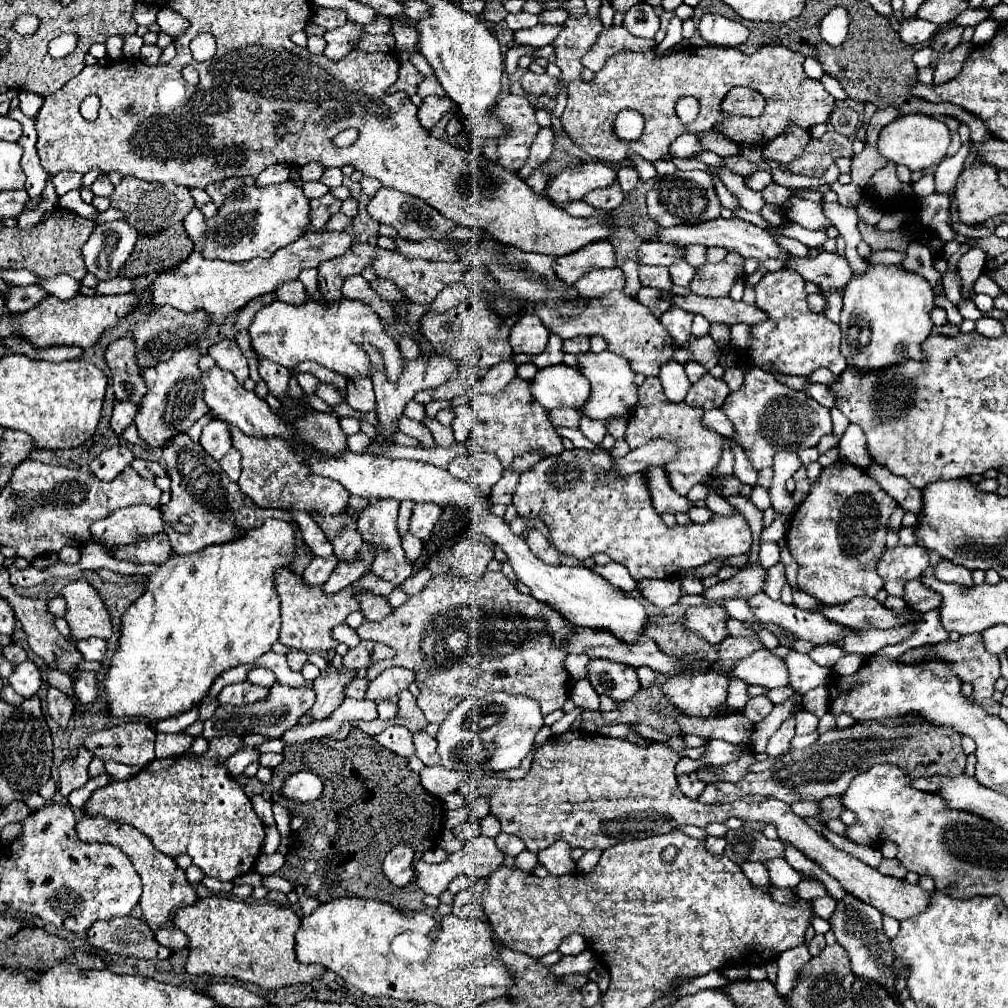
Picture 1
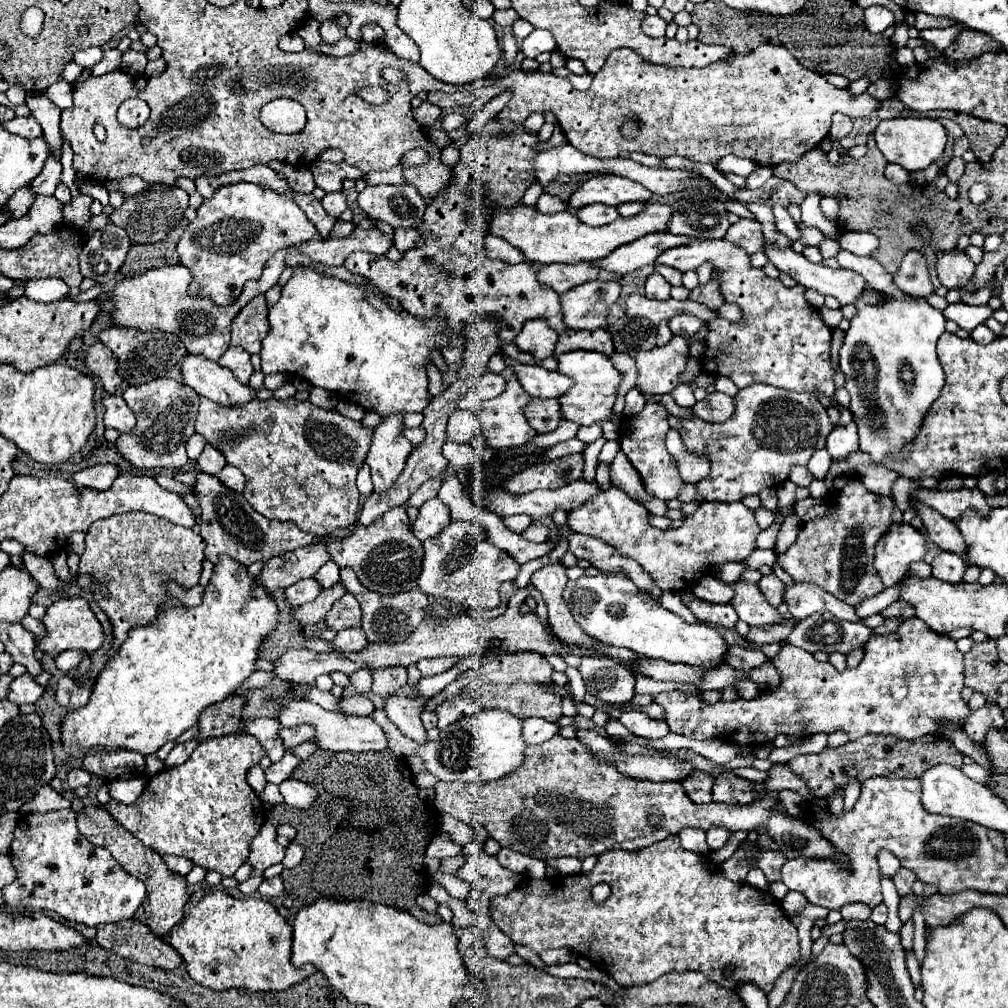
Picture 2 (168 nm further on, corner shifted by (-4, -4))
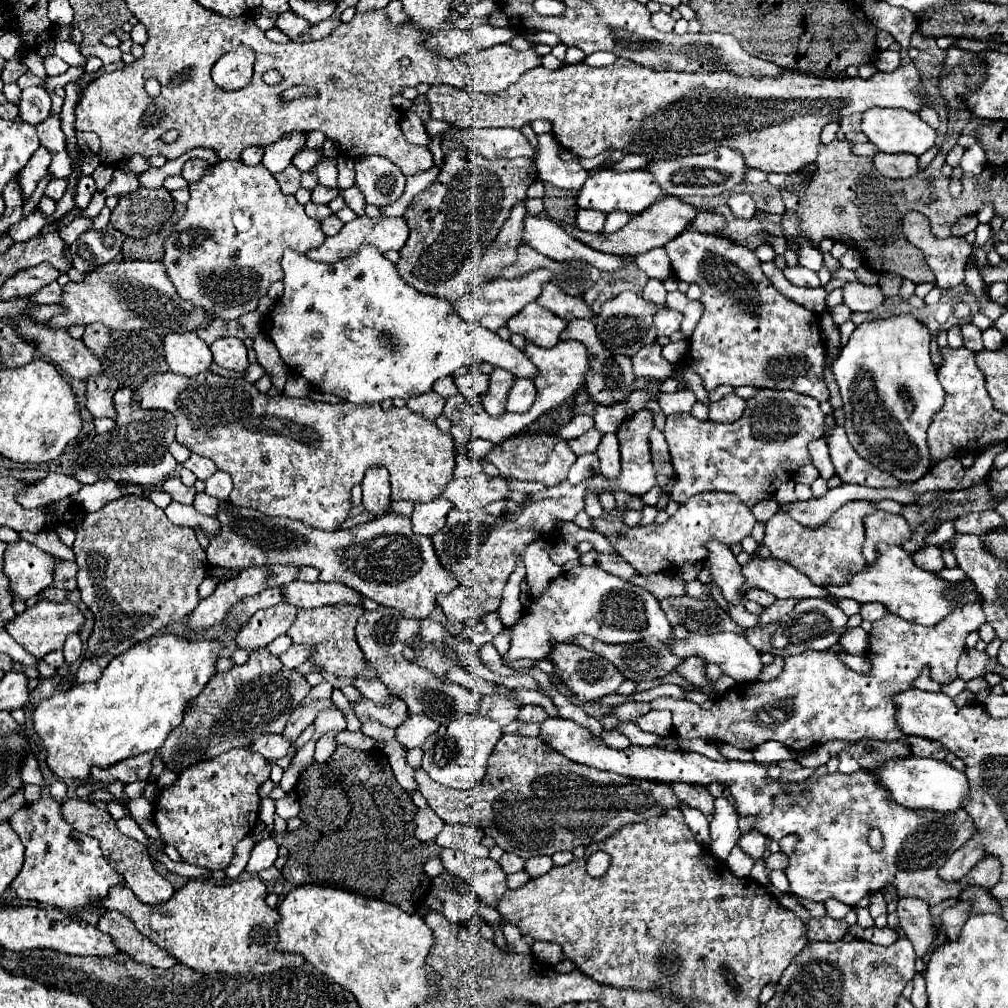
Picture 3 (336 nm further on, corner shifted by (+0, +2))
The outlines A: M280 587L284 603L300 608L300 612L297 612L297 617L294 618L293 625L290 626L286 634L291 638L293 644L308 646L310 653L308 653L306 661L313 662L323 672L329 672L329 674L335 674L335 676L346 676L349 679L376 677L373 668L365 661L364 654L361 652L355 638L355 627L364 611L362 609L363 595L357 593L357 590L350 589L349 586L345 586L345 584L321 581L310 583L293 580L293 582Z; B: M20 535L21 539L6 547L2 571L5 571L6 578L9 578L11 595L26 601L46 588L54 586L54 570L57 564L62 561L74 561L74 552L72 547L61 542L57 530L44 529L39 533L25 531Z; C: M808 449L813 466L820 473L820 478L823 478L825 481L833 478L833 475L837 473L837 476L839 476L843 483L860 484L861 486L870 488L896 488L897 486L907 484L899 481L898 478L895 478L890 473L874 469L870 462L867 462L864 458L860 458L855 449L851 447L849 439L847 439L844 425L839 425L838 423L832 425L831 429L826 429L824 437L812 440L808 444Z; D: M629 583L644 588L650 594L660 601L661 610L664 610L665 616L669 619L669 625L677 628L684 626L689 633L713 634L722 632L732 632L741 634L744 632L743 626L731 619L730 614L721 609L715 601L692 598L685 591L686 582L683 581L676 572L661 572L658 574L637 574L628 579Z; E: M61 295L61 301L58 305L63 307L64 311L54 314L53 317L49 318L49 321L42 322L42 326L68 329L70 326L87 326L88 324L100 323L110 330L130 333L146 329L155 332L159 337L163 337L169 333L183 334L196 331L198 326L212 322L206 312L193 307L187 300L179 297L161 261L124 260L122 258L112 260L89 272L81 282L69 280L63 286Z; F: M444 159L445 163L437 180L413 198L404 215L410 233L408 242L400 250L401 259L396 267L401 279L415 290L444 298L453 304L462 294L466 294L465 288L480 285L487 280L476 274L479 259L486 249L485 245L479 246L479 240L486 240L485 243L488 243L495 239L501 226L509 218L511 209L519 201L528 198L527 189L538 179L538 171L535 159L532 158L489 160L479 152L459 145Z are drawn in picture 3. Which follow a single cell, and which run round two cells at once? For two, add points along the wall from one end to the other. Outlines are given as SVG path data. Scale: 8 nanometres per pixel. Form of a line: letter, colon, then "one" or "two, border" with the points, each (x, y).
A: two, border (362, 606), (349, 603), (332, 603), (300, 611)
B: two, border (21, 539), (56, 555), (61, 561)
C: two, border (824, 437), (829, 457), (836, 472)
D: two, border (686, 593), (681, 596), (662, 597), (659, 600)
E: one
F: one

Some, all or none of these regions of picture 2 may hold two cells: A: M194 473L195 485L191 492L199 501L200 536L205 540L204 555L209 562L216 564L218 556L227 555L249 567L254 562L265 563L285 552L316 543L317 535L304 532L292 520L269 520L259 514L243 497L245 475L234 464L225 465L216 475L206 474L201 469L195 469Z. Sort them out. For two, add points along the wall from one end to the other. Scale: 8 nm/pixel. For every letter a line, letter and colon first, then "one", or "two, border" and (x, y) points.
A: two, border (216, 475), (231, 490), (241, 493)

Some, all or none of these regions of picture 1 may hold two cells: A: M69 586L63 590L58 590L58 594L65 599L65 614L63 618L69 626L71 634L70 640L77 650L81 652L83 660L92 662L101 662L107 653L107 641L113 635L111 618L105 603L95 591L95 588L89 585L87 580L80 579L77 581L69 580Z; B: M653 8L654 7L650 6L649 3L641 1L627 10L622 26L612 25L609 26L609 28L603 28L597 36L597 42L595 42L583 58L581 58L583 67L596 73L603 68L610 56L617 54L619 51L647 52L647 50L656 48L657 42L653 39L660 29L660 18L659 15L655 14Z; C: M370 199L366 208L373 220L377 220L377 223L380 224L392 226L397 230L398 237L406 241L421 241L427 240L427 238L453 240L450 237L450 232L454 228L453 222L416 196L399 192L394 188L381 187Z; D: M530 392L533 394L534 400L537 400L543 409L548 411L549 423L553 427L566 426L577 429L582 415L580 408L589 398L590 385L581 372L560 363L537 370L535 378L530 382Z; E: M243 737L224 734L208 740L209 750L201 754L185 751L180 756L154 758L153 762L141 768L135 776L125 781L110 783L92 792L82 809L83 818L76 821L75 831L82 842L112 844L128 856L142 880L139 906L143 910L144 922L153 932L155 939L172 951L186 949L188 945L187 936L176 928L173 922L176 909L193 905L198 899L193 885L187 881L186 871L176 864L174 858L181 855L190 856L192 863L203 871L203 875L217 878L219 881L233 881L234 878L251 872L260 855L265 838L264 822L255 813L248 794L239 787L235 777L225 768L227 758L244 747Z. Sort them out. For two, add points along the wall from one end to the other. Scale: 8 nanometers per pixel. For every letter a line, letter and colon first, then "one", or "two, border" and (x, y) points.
A: two, border (105, 640), (101, 637), (90, 636), (73, 642)
B: two, border (622, 26), (634, 35), (652, 39)
C: one
D: two, border (548, 411), (555, 407), (564, 406), (574, 407), (579, 411)
E: two, border (84, 813), (101, 814), (133, 825), (160, 851), (173, 858)

